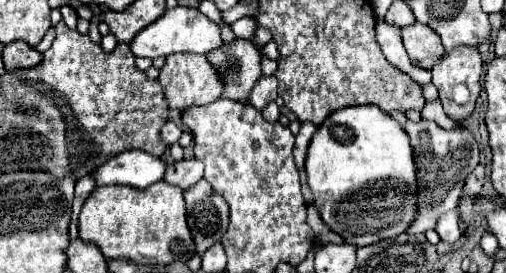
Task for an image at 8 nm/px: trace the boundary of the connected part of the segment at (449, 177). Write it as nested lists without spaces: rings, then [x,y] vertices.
[[[421,119],[419,123],[407,121],[403,127],[411,139],[419,179],[419,213],[415,223],[409,227],[409,233],[425,233],[427,229],[435,229],[441,213],[457,209],[465,179],[479,163],[479,149],[473,133],[467,129],[445,131],[437,123],[425,119]]]

